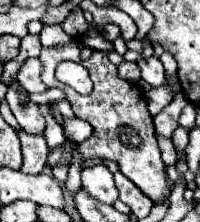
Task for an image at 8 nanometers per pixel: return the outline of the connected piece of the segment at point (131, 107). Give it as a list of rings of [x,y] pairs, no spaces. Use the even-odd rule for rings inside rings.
[[[78,40],[68,42],[64,46],[54,46],[54,48],[42,48],[40,60],[44,64],[44,74],[42,80],[46,82],[48,88],[56,86],[62,88],[68,94],[68,102],[72,104],[74,114],[80,120],[86,120],[92,124],[94,134],[82,142],[78,146],[80,154],[84,158],[102,158],[102,160],[114,160],[120,168],[120,172],[130,178],[152,202],[164,202],[164,198],[170,196],[172,184],[166,176],[166,164],[160,158],[160,150],[158,150],[158,142],[154,138],[154,124],[152,124],[152,116],[146,110],[146,100],[138,88],[138,84],[132,84],[128,80],[122,80],[118,76],[118,68],[108,60],[106,52],[98,52],[94,50],[92,56],[88,60],[80,58],[80,50],[82,44]],[[62,60],[72,60],[72,62],[80,62],[88,72],[90,78],[94,82],[94,90],[88,96],[78,94],[76,90],[72,90],[70,86],[62,84],[56,80],[54,76],[54,68],[62,62]]]

